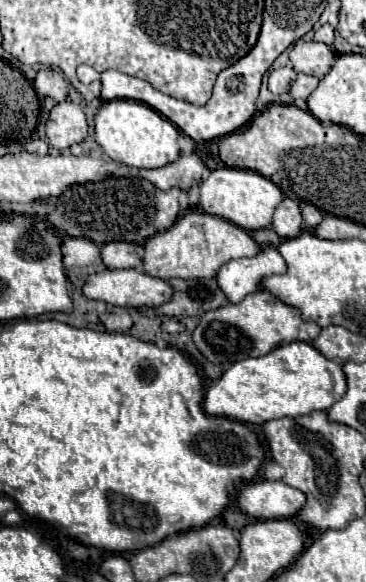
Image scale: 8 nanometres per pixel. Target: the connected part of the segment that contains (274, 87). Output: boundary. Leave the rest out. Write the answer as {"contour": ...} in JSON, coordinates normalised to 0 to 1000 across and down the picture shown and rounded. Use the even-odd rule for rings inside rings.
{"contour":[[[779,112],[779,115],[768,115],[768,119],[746,119],[746,122],[735,122],[735,136],[730,136],[735,156],[751,160],[751,163],[784,160],[790,149],[795,149],[795,143],[801,143],[806,136],[811,136],[811,125],[801,122],[795,112]]]}

